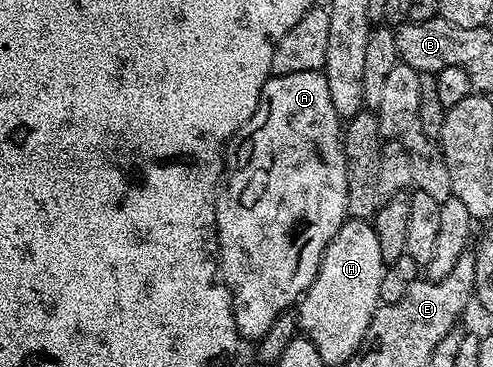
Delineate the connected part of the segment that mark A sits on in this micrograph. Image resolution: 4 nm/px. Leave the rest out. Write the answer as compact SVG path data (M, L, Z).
M322 71L289 73L288 75L272 74L263 86L259 108L227 145L223 177L215 201L215 233L217 236L219 275L231 295L231 308L233 309L235 324L244 340L258 341L263 339L265 333L269 333L269 325L273 325L273 321L277 321L280 313L292 310L299 300L306 295L309 285L313 285L313 281L317 277L317 269L321 265L321 257L325 253L329 241L333 241L337 229L341 229L346 218L348 218L347 162L343 152L341 120L337 109L333 107L333 97L329 97L329 81L324 77Z

